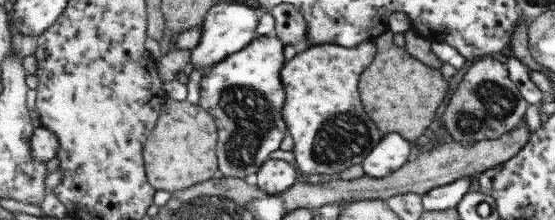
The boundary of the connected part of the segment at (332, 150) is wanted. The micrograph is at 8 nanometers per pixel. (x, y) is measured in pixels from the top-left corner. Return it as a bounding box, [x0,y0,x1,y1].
[280,40,383,174]

